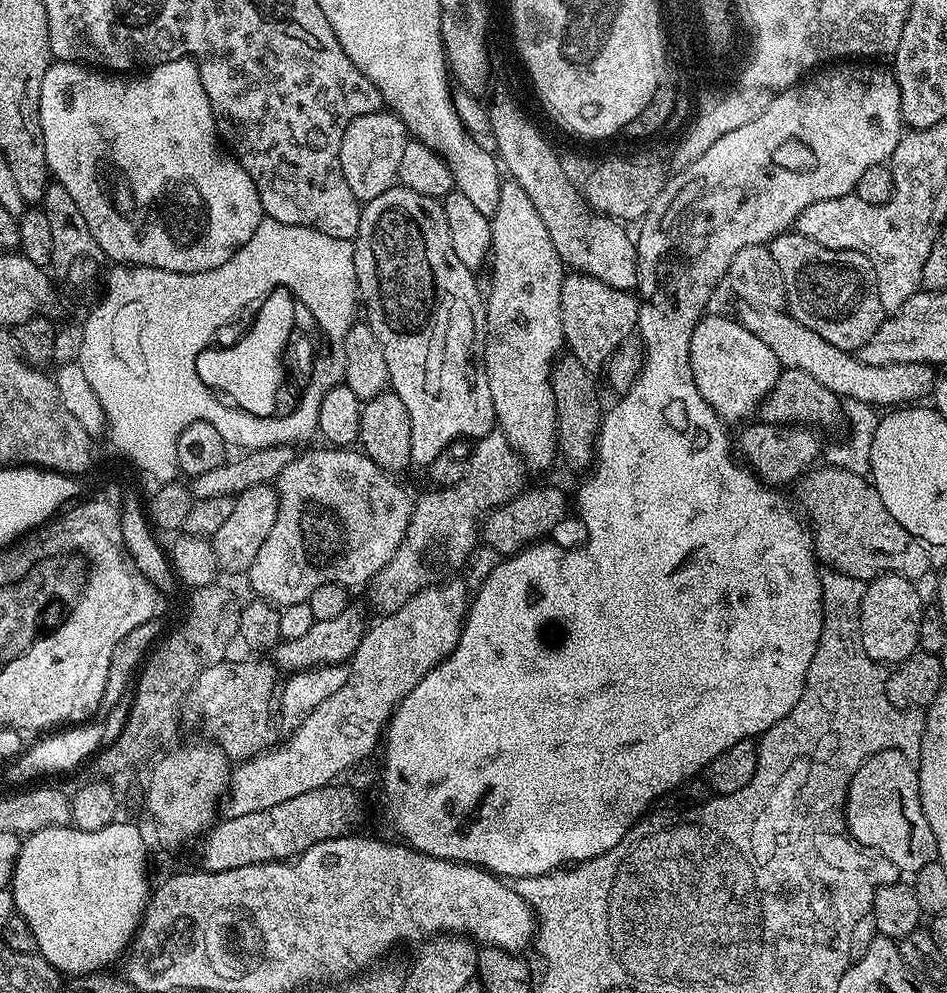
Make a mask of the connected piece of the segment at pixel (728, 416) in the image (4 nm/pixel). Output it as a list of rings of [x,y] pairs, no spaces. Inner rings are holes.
[[[712,315],[701,316],[694,326],[694,334],[690,338],[690,370],[702,398],[710,402],[721,420],[744,422],[768,397],[782,369],[774,353],[756,335],[750,334],[750,330],[746,330],[739,320],[731,315]]]

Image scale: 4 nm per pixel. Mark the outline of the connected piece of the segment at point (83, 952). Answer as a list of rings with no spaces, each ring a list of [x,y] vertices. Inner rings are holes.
[[[113,822],[107,824],[102,830],[94,830],[93,832],[83,832],[75,826],[40,829],[29,835],[21,843],[20,853],[16,859],[16,869],[12,875],[12,883],[10,885],[14,902],[16,903],[16,911],[22,918],[26,918],[30,930],[34,930],[34,938],[36,939],[39,955],[50,961],[55,966],[56,971],[61,974],[67,974],[67,972],[76,972],[72,974],[91,974],[111,969],[111,964],[120,955],[121,958],[129,951],[130,938],[135,936],[136,929],[140,926],[140,917],[144,914],[144,907],[148,904],[150,895],[150,884],[148,888],[148,848],[144,845],[143,834],[134,825],[120,823]]]

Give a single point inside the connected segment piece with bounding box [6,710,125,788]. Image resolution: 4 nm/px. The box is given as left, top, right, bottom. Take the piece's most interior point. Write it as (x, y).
(61, 752)

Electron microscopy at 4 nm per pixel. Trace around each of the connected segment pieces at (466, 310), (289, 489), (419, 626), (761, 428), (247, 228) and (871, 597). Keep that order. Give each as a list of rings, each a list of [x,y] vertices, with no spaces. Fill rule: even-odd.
[[[393,186],[390,190],[386,190],[386,194],[378,194],[378,198],[367,201],[363,205],[360,213],[360,229],[356,235],[354,241],[354,266],[356,267],[356,281],[360,287],[359,299],[368,307],[368,316],[366,316],[366,323],[374,330],[374,338],[378,338],[378,342],[382,346],[382,354],[386,354],[386,370],[388,371],[388,382],[391,391],[398,394],[398,398],[402,398],[402,402],[406,405],[406,414],[410,414],[410,450],[412,451],[412,464],[418,466],[427,466],[434,462],[434,458],[438,458],[438,454],[442,454],[442,450],[450,442],[455,440],[463,440],[467,438],[469,441],[475,442],[480,437],[487,434],[487,432],[493,431],[494,425],[496,424],[496,415],[494,414],[494,402],[490,398],[490,390],[487,386],[482,386],[482,372],[478,367],[478,340],[476,344],[476,315],[481,315],[482,312],[482,292],[476,289],[476,280],[474,277],[473,269],[462,266],[462,261],[458,259],[458,254],[454,254],[454,246],[450,243],[450,226],[446,222],[446,214],[444,213],[443,203],[435,196],[427,196],[426,194],[418,194],[414,190],[403,186]],[[416,300],[428,300],[429,308],[424,308],[420,312],[420,316],[416,316]]]
[[[335,446],[323,447],[324,448],[316,448],[313,452],[304,452],[301,456],[300,453],[293,455],[292,461],[276,475],[274,481],[276,494],[280,498],[278,518],[274,520],[274,530],[270,530],[270,535],[266,538],[266,542],[262,542],[262,550],[258,550],[258,558],[254,558],[250,561],[246,573],[246,579],[252,583],[252,588],[256,591],[254,592],[255,595],[273,606],[285,608],[291,604],[305,603],[310,598],[310,594],[314,594],[314,590],[318,590],[318,586],[341,584],[343,588],[355,590],[359,584],[361,584],[361,586],[367,585],[378,574],[378,570],[382,570],[382,566],[384,566],[386,562],[390,562],[390,558],[394,558],[394,554],[398,550],[402,538],[406,538],[406,526],[410,526],[410,518],[412,517],[414,507],[413,497],[408,497],[407,494],[392,481],[395,479],[393,479],[389,473],[382,472],[370,457],[364,455],[363,451],[337,448]]]
[[[460,578],[441,581],[438,584],[424,588],[418,594],[411,596],[396,612],[385,615],[381,623],[372,625],[365,631],[358,650],[353,654],[347,665],[348,677],[346,686],[335,694],[330,694],[310,718],[302,722],[295,732],[287,737],[288,741],[279,748],[261,752],[260,755],[237,763],[231,769],[226,793],[229,817],[242,814],[254,814],[254,810],[270,810],[270,806],[278,806],[278,802],[287,802],[290,798],[298,798],[298,794],[306,794],[315,788],[327,788],[333,783],[335,776],[343,774],[347,768],[355,766],[359,760],[364,760],[372,751],[377,751],[381,743],[384,729],[388,727],[388,719],[396,711],[396,707],[426,678],[434,666],[456,649],[460,640],[460,632],[466,619],[468,609],[468,593]]]
[[[745,423],[741,427],[745,428],[741,430],[740,437],[738,435],[735,437],[734,444],[743,463],[751,468],[765,484],[784,486],[780,484],[788,484],[791,480],[799,481],[821,459],[822,443],[820,444],[819,438],[816,437],[819,435],[811,427],[752,423]]]
[[[191,58],[171,60],[165,64],[149,67],[147,72],[148,76],[136,74],[136,84],[112,84],[112,88],[116,88],[116,132],[45,132],[45,128],[64,128],[64,124],[76,124],[80,116],[88,116],[84,124],[92,124],[92,116],[100,116],[100,112],[104,112],[104,108],[100,108],[100,104],[104,104],[104,100],[100,100],[100,92],[108,88],[108,84],[100,84],[100,80],[92,80],[92,84],[84,84],[84,92],[76,92],[76,104],[72,104],[72,68],[57,68],[54,62],[49,64],[45,77],[42,78],[41,94],[38,98],[38,128],[42,138],[48,136],[48,143],[44,145],[48,152],[48,171],[51,179],[57,184],[66,186],[66,191],[73,196],[78,210],[82,210],[82,218],[86,218],[86,226],[94,242],[98,242],[98,246],[109,261],[116,260],[112,262],[120,266],[157,268],[182,274],[209,272],[222,266],[222,262],[229,260],[239,248],[246,246],[246,242],[250,242],[250,234],[254,234],[254,230],[258,230],[260,221],[265,219],[264,208],[260,204],[258,190],[250,174],[246,174],[246,170],[236,161],[231,151],[220,152],[222,141],[216,131],[216,119],[212,113],[210,98],[202,86],[202,78],[195,60]],[[72,156],[76,156],[76,164],[80,164],[80,160],[88,160],[88,164],[92,164],[92,172],[100,172],[100,176],[116,176],[116,184],[76,184],[76,180],[72,180]]]
[[[877,576],[865,587],[860,607],[860,641],[866,654],[878,665],[895,666],[916,655],[919,649],[919,620],[924,608],[915,583],[904,576]]]

